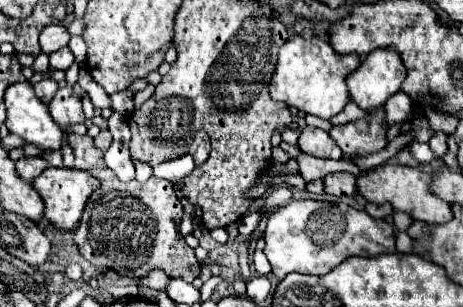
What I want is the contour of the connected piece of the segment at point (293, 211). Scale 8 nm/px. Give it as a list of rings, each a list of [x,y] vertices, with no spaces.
[[[293,199],[269,215],[265,243],[263,253],[277,279],[287,277],[289,273],[325,275],[351,255],[377,257],[395,253],[395,229],[385,219],[373,219],[371,215],[365,215],[365,211],[357,211],[349,205]]]

